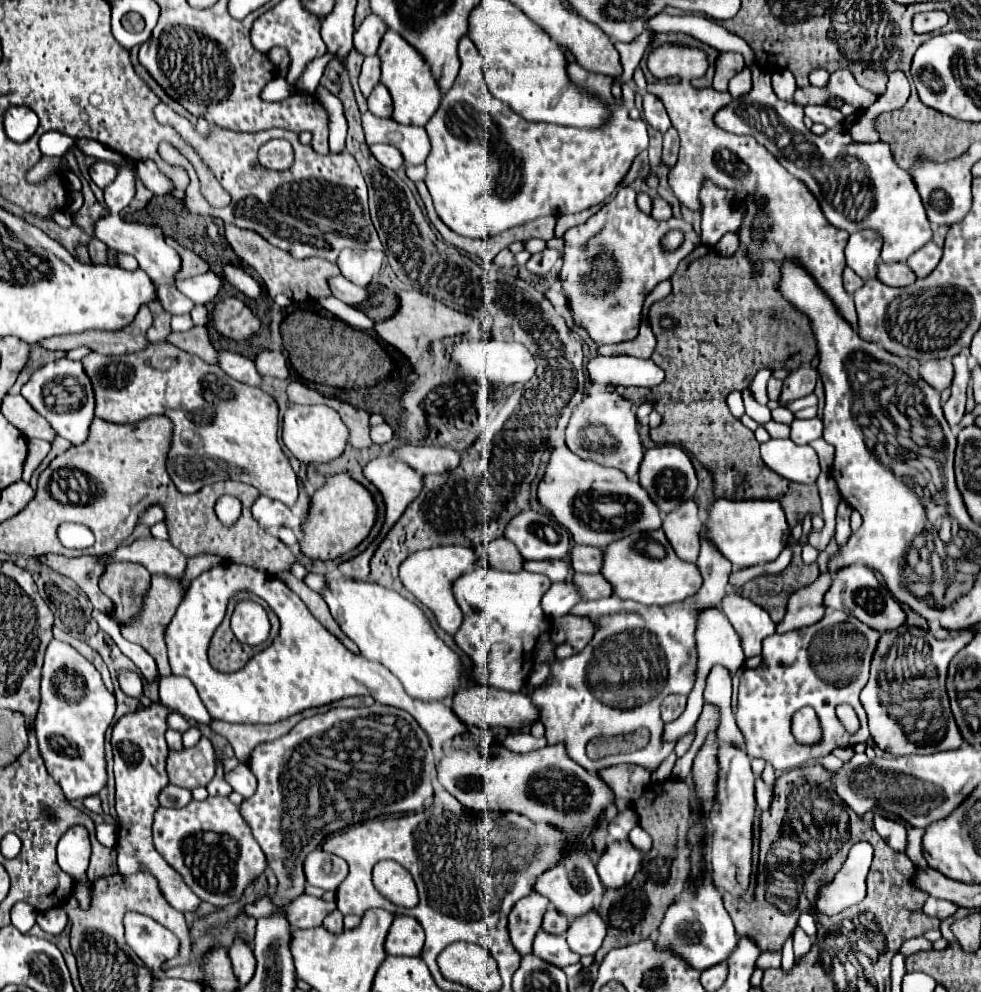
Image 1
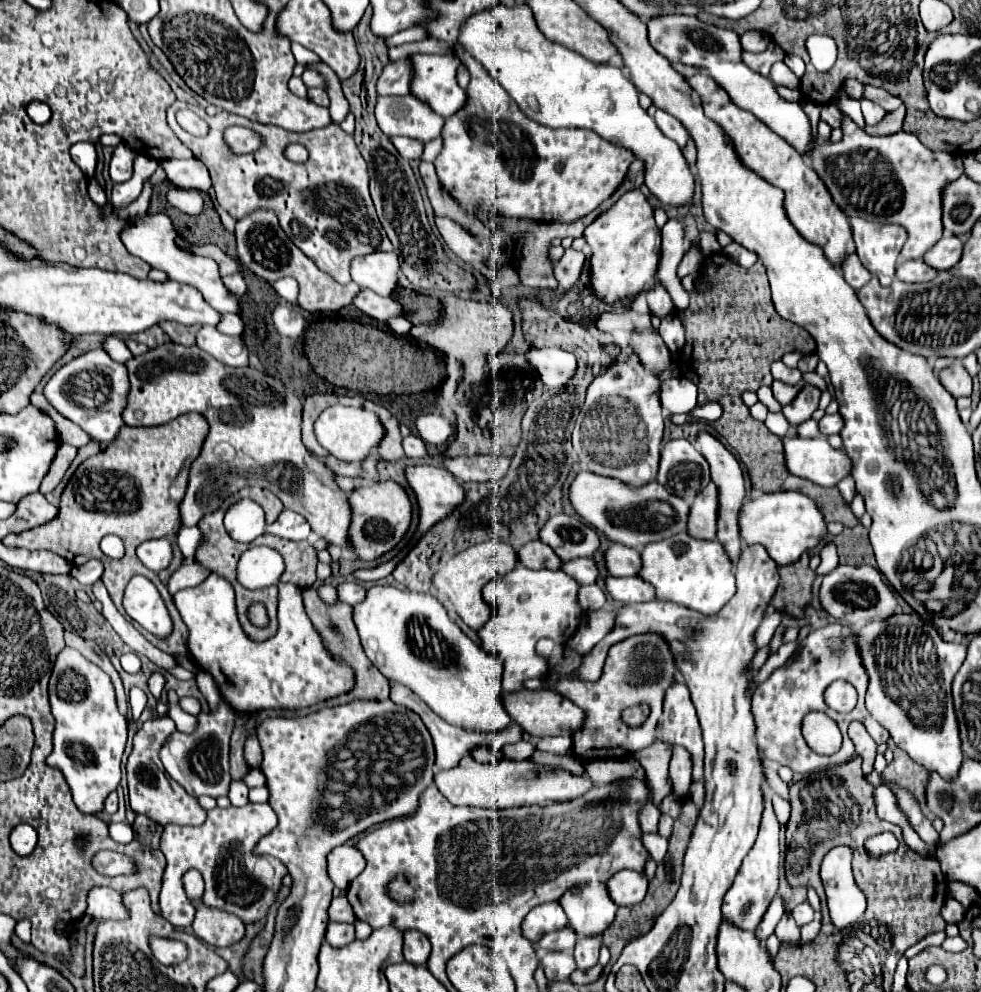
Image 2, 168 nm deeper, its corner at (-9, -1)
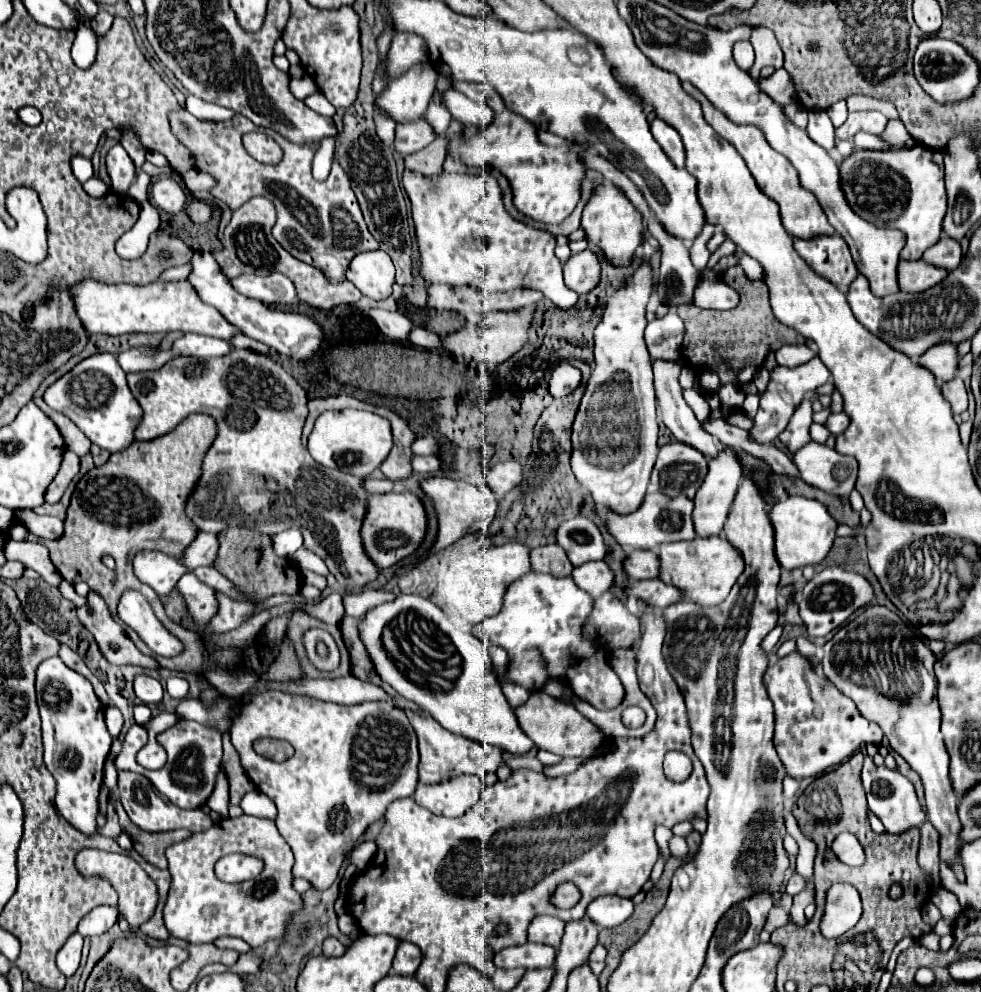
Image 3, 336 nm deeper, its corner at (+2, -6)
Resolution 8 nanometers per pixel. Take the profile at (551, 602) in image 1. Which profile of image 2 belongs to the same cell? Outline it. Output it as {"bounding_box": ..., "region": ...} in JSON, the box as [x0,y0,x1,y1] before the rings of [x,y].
{"bounding_box":[579,585,607,611],"region":[[[583,585],[579,589],[579,605],[583,607],[583,611],[595,611],[605,607],[607,599],[605,599],[605,591],[599,585]]]}

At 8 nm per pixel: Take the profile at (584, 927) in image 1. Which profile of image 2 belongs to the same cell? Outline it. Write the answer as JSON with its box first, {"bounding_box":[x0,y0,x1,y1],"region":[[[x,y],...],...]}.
{"bounding_box":[575,939,601,969],"region":[[[579,939],[575,945],[575,961],[577,961],[577,969],[591,969],[597,965],[599,959],[599,947],[601,941],[599,939]]]}

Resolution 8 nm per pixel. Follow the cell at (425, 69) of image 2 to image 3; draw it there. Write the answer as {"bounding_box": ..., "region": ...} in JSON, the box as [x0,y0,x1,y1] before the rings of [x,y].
{"bounding_box":[438,88,492,128],"region":[[[454,88],[452,94],[444,92],[438,98],[442,106],[446,106],[446,110],[452,114],[452,118],[456,118],[462,124],[476,124],[480,128],[486,128],[492,122],[492,110],[486,104],[476,104],[464,94],[456,92]]]}

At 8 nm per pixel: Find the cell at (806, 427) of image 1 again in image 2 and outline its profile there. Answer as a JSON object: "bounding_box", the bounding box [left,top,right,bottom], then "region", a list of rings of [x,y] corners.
{"bounding_box":[819,413,845,435],"region":[[[835,413],[835,415],[825,415],[825,417],[819,421],[819,425],[821,425],[821,431],[823,431],[825,435],[831,435],[831,433],[839,433],[845,423],[843,423],[843,417],[841,417],[839,413]]]}

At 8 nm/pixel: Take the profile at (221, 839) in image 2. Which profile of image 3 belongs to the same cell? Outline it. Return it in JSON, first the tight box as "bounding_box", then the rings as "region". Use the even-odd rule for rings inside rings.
{"bounding_box":[162,814,300,948],"region":[[[242,814],[240,818],[224,818],[224,820],[216,822],[212,828],[192,834],[186,840],[168,846],[166,858],[168,858],[168,872],[172,876],[172,882],[170,882],[170,890],[168,890],[168,900],[162,910],[164,924],[174,938],[180,938],[184,942],[204,944],[204,942],[212,942],[220,936],[238,936],[244,942],[248,942],[252,948],[256,948],[270,938],[280,938],[290,912],[300,908],[300,894],[294,892],[294,888],[292,888],[292,864],[294,864],[292,850],[282,840],[274,820],[256,818],[256,816],[248,816],[248,814]],[[232,852],[242,852],[242,854],[252,854],[252,856],[262,858],[264,870],[254,880],[236,882],[236,884],[222,882],[214,872],[214,864],[218,862],[218,858],[232,854]]]}

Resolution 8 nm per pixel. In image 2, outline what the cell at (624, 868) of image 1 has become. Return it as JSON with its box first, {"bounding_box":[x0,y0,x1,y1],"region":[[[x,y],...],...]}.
{"bounding_box":[607,871,647,907],"region":[[[619,871],[607,881],[607,891],[617,907],[633,907],[643,901],[647,879],[635,871]]]}

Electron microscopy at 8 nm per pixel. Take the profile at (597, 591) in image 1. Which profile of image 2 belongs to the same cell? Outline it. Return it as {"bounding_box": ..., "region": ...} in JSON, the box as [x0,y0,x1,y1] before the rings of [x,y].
{"bounding_box":[607,575,655,603],"region":[[[635,575],[635,577],[607,577],[607,591],[619,603],[639,603],[639,601],[653,601],[655,599],[653,585],[643,581],[639,575]]]}

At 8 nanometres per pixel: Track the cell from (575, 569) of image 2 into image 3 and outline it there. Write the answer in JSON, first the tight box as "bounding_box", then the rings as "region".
{"bounding_box":[572,562,612,598],"region":[[[588,562],[572,570],[572,580],[576,586],[580,586],[584,592],[588,592],[592,598],[598,598],[600,594],[608,592],[612,586],[612,572],[606,562]]]}

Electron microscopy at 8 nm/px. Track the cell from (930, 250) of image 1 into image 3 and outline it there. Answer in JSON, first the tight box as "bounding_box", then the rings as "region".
{"bounding_box":[922,238,962,270],"region":[[[940,238],[934,246],[930,246],[922,258],[928,262],[928,264],[936,264],[936,268],[944,268],[944,270],[952,270],[960,264],[962,260],[962,248],[956,240],[952,238]]]}

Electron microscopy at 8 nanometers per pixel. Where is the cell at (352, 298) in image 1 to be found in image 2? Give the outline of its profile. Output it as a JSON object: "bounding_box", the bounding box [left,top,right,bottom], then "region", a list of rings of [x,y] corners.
{"bounding_box":[355,289,405,323],"region":[[[363,289],[357,297],[355,297],[355,307],[361,309],[363,313],[367,313],[369,317],[387,323],[393,317],[403,317],[405,311],[401,307],[399,301],[391,299],[391,297],[381,297],[369,289]]]}

